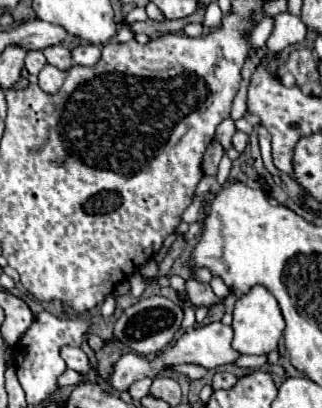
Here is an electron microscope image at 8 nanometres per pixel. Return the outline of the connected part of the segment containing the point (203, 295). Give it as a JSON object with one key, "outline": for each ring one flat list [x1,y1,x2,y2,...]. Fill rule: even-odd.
{"outline":[[189,279,187,281,187,295,191,299,191,303,195,307,213,307,217,303,223,303,213,291,209,285,203,285,203,283,197,283,195,279]]}

